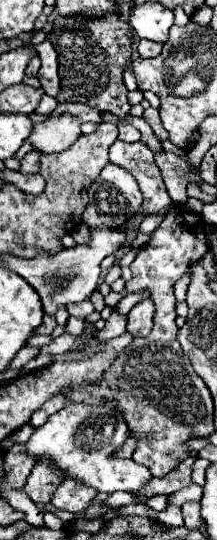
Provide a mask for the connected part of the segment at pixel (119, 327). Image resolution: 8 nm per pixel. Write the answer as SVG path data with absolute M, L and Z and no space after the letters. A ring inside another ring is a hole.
M112 310L110 318L106 320L106 326L104 326L104 330L96 332L96 338L104 342L104 340L110 340L110 338L116 338L116 336L124 334L124 332L126 332L126 322L128 322L128 318L126 318L124 314L120 314L120 312Z

